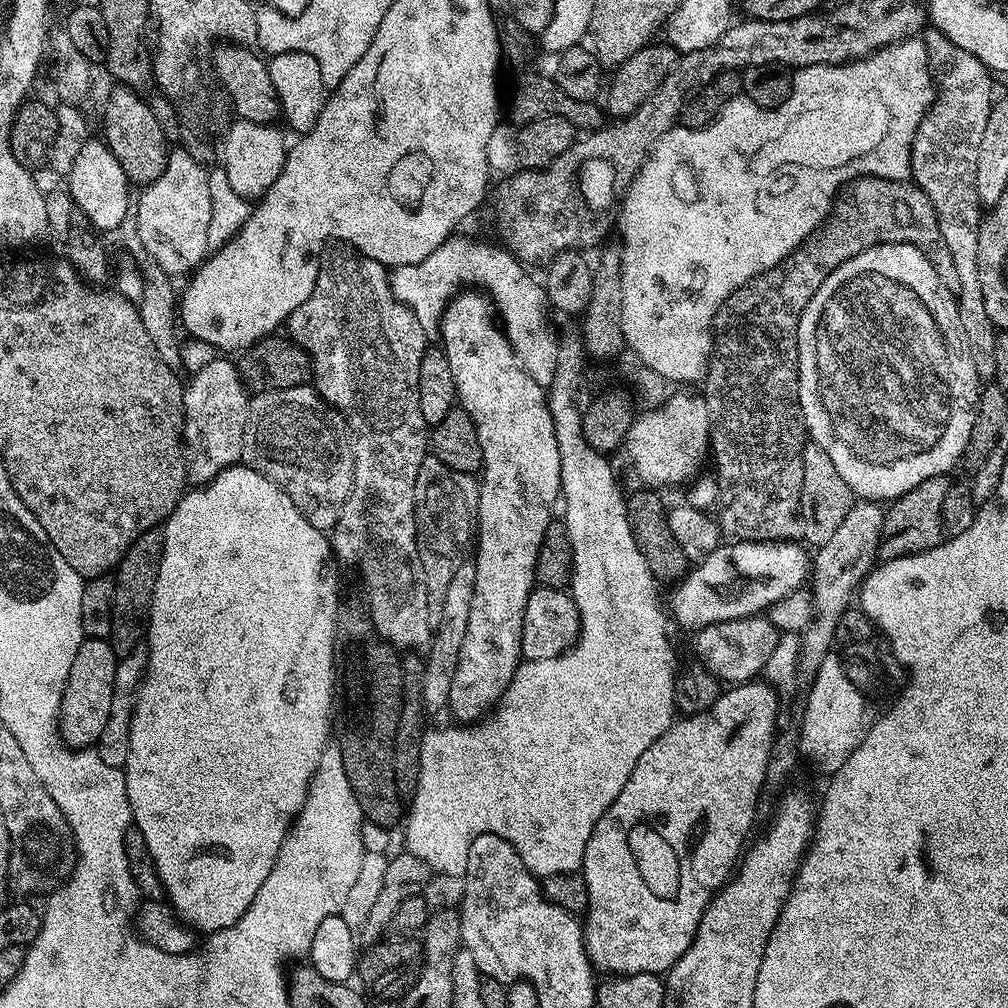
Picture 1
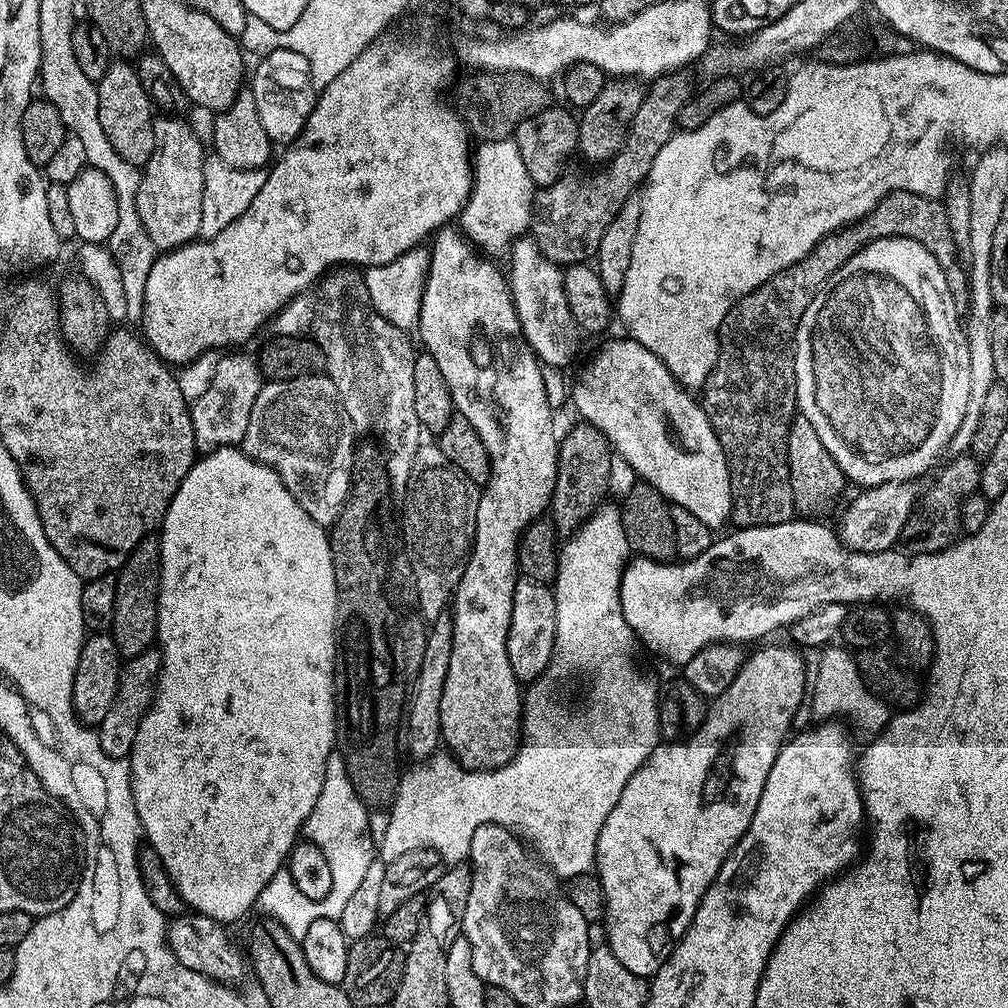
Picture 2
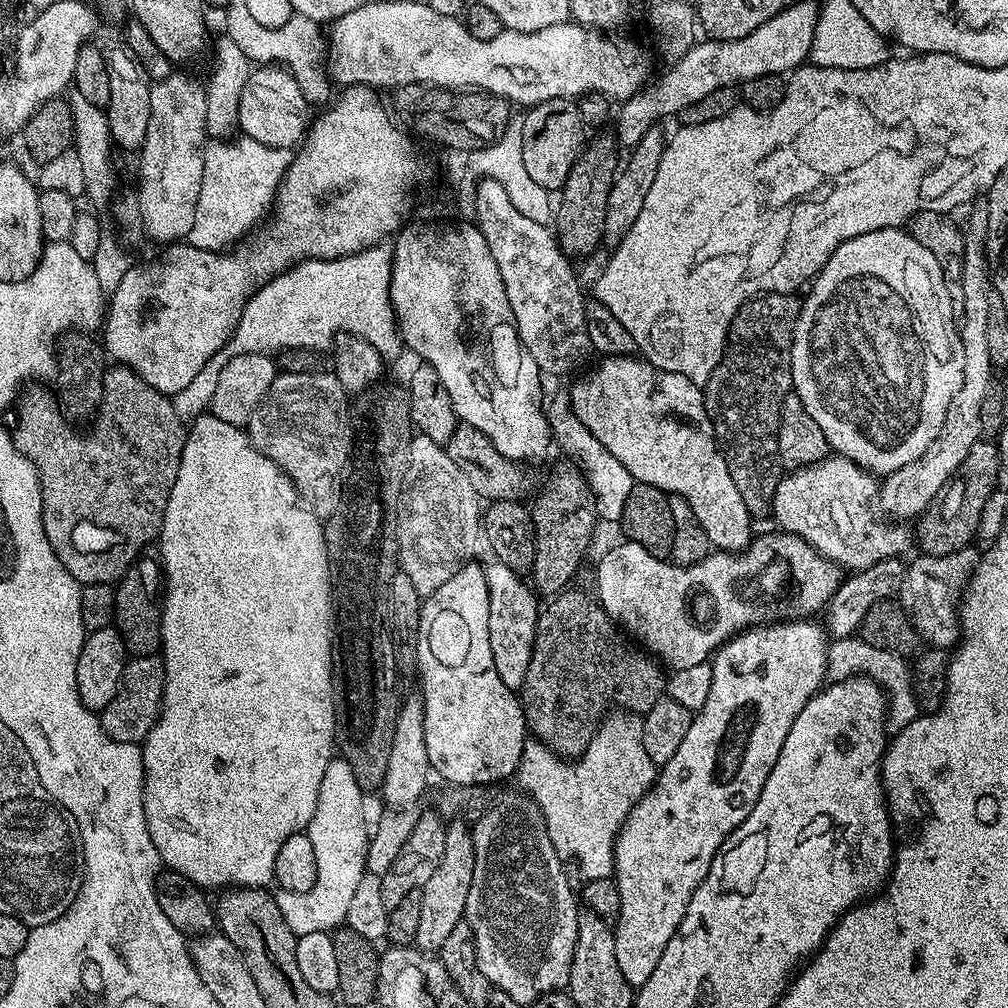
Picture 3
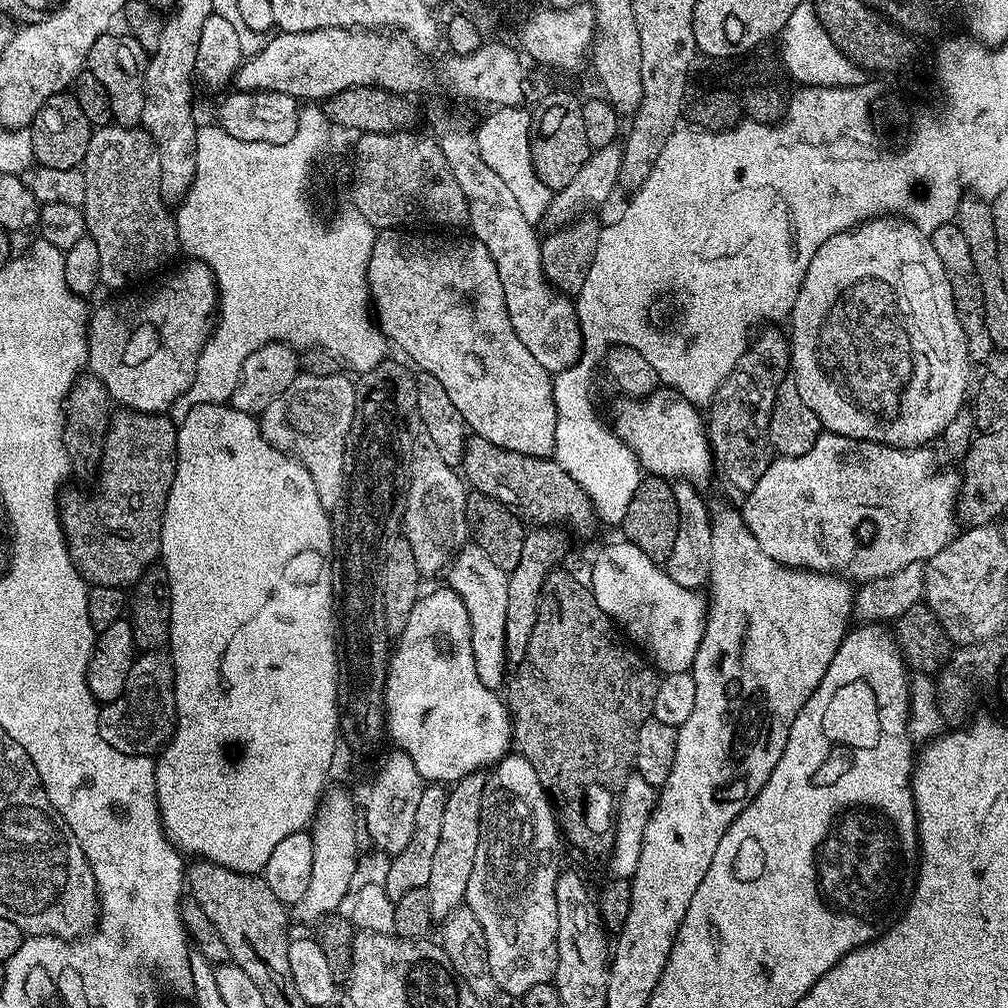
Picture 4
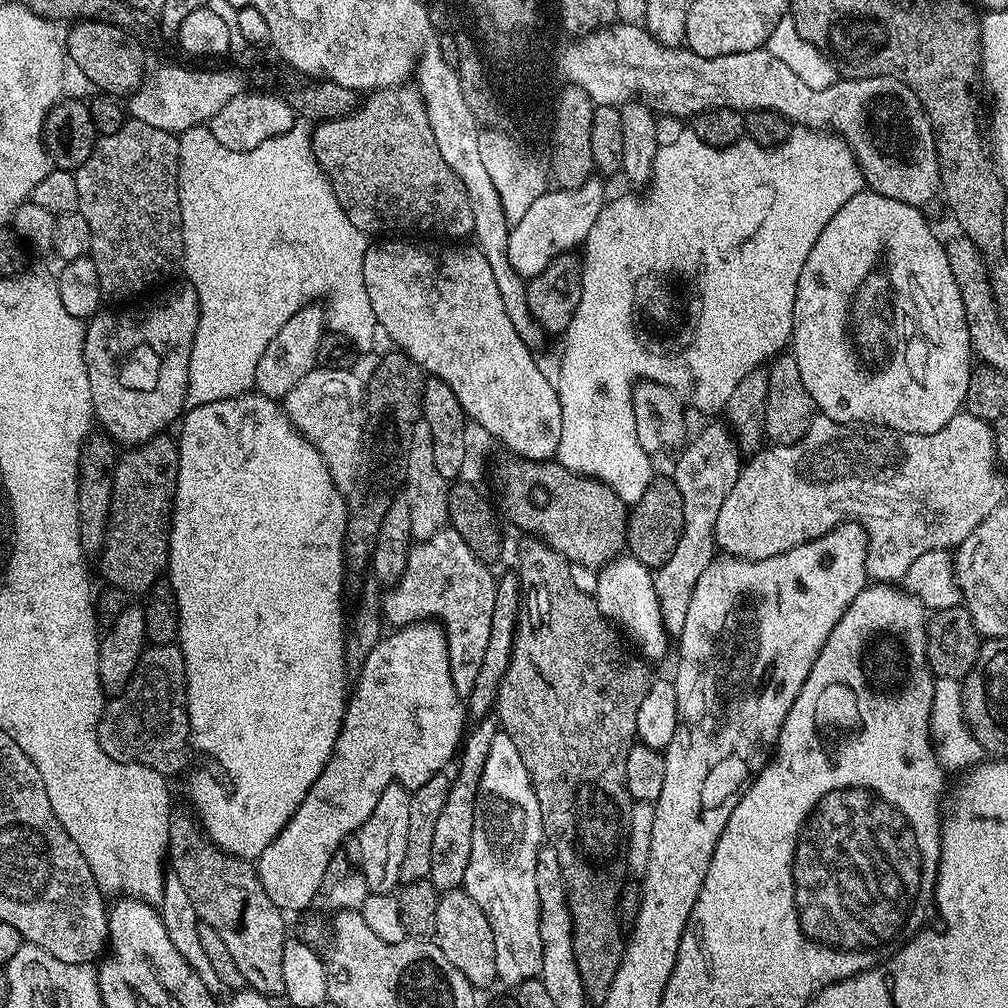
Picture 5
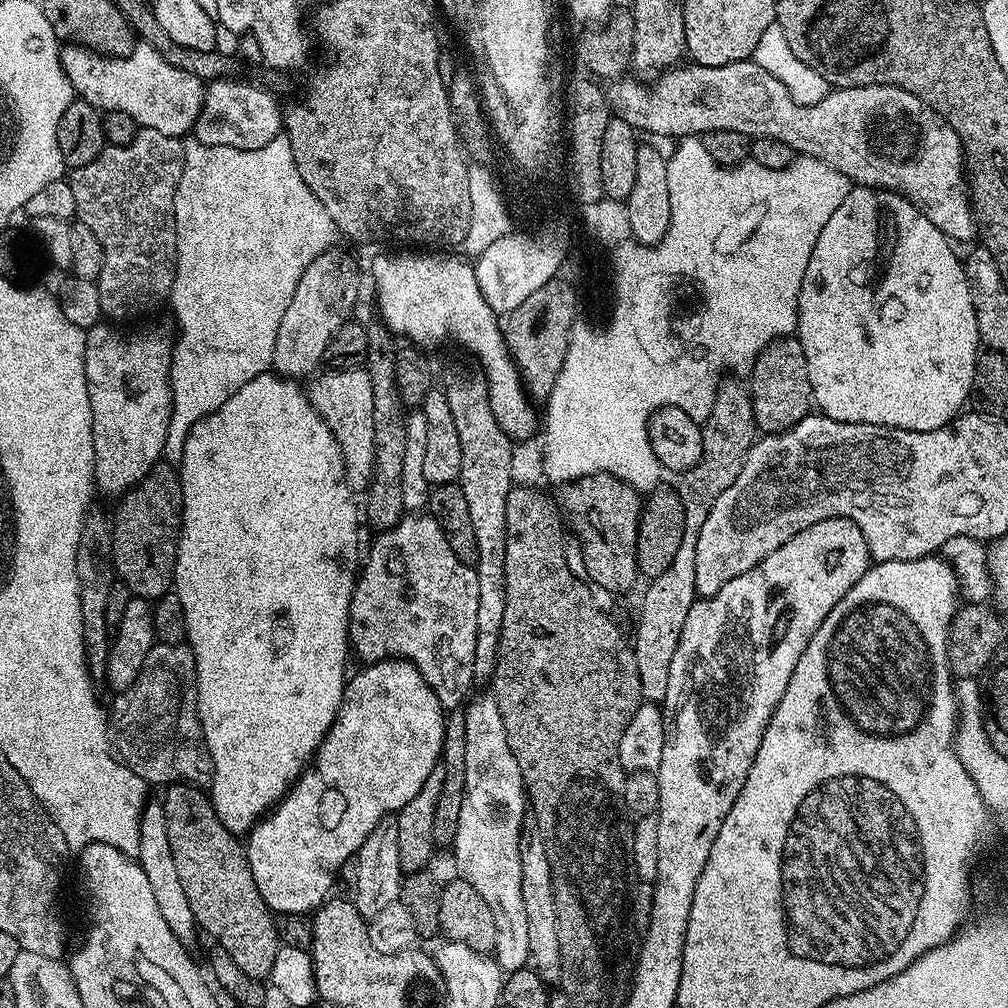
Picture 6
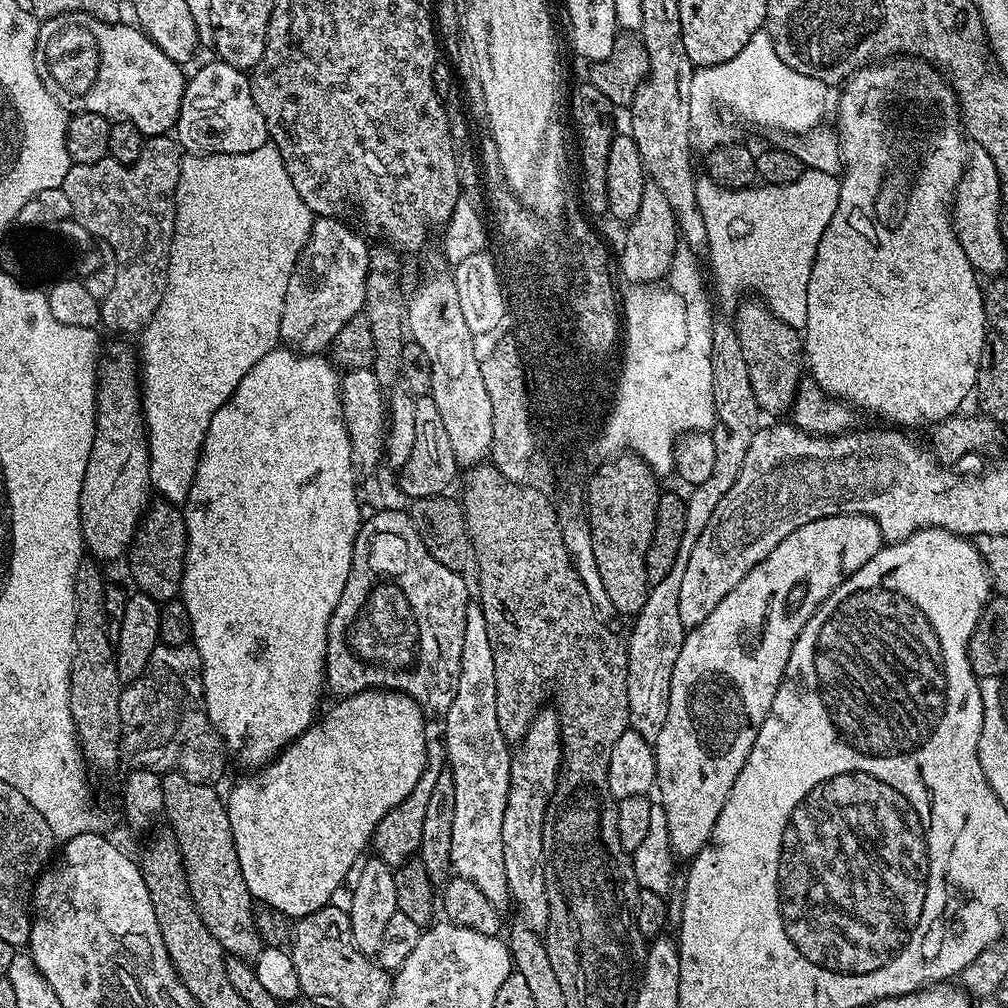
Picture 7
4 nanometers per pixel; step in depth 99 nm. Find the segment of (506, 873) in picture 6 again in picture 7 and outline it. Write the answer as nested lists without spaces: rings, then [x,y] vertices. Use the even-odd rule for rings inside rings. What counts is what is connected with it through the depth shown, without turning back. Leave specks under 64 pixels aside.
[[[479,603],[468,605],[466,614],[466,630],[464,631],[464,645],[462,646],[462,666],[456,683],[454,702],[443,713],[444,754],[446,768],[452,772],[454,780],[454,826],[451,839],[450,858],[451,871],[456,876],[466,878],[494,902],[494,906],[501,910],[510,904],[508,883],[506,882],[506,862],[502,858],[502,816],[506,810],[506,798],[510,790],[510,766],[512,752],[509,741],[504,739],[502,730],[498,726],[496,713],[496,683],[494,682],[494,650],[490,650],[490,634],[486,634],[486,618],[482,614]]]

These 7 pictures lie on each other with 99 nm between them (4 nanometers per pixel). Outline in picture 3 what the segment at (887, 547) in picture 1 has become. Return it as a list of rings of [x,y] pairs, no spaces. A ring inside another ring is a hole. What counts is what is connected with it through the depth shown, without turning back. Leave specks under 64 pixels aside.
[[[981,438],[974,446],[970,446],[970,454],[966,454],[966,459],[962,461],[962,466],[958,466],[958,470],[948,479],[948,486],[933,500],[925,512],[921,512],[915,521],[914,540],[918,545],[919,551],[925,556],[945,556],[946,554],[954,554],[958,550],[969,547],[977,539],[976,531],[978,530],[978,522],[982,518],[982,508],[986,506],[986,500],[990,498],[990,494],[997,491],[999,468],[999,450],[997,445],[991,439]]]

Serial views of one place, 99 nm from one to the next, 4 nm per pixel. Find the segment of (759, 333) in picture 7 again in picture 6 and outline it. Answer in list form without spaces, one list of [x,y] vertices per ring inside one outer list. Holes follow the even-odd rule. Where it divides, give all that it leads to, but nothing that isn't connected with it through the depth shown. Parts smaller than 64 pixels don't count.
[[[795,335],[780,336],[768,343],[768,347],[756,355],[750,369],[751,376],[752,413],[761,433],[788,432],[813,411],[814,401],[806,354],[802,350],[802,342]]]

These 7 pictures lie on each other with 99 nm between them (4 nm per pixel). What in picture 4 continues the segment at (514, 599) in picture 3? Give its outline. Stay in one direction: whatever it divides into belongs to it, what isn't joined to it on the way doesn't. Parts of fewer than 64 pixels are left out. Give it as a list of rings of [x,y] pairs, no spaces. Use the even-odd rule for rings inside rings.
[[[465,543],[452,558],[447,569],[447,587],[462,598],[472,627],[472,653],[476,656],[478,678],[487,688],[496,690],[505,683],[506,672],[506,600],[508,598],[508,573],[503,572],[476,544]]]

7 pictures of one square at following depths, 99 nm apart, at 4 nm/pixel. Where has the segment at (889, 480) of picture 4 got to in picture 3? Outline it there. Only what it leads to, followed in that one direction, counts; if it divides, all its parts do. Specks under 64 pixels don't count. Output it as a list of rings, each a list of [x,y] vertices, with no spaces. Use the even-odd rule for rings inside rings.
[[[832,454],[816,464],[807,464],[791,474],[781,475],[776,493],[772,495],[770,516],[780,523],[777,525],[783,531],[802,537],[841,569],[859,570],[883,560],[903,557],[908,543],[911,545],[914,540],[913,533],[909,529],[907,532],[906,527],[876,520],[873,504],[877,496],[878,480],[873,473],[858,467],[848,456]]]

